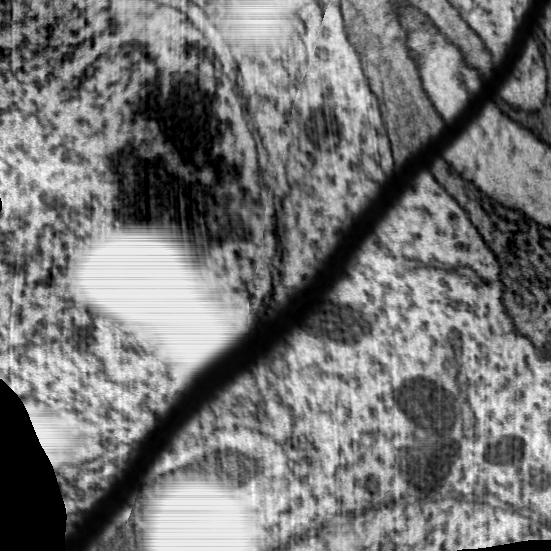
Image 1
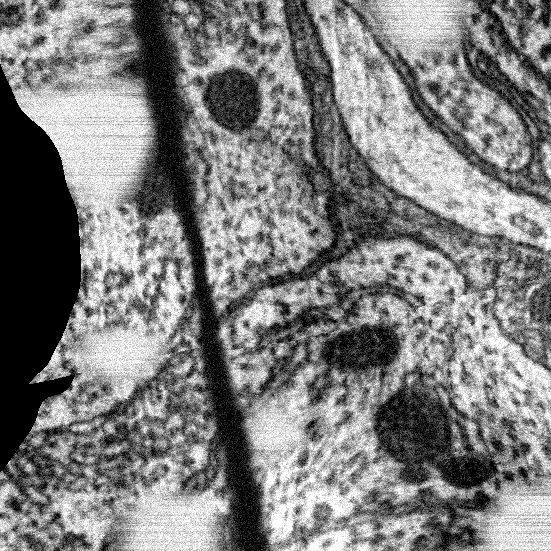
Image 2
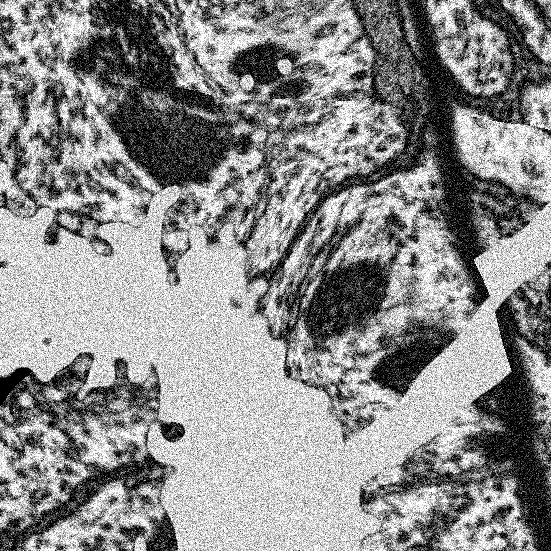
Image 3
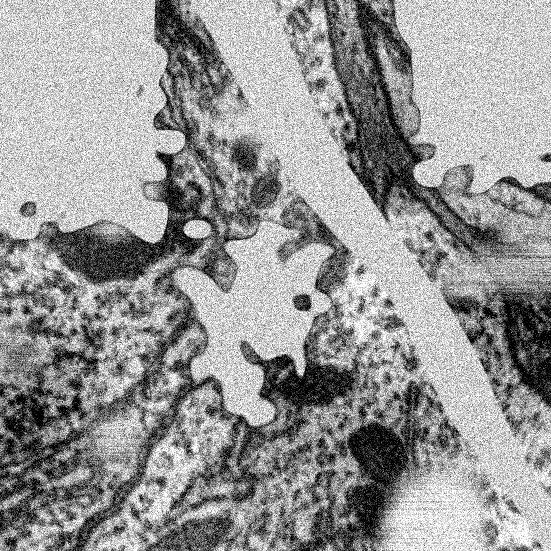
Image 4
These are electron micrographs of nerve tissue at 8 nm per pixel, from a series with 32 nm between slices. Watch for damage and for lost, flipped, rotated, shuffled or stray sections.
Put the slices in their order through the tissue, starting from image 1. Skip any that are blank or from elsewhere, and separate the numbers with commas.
1, 4, 3, 2

